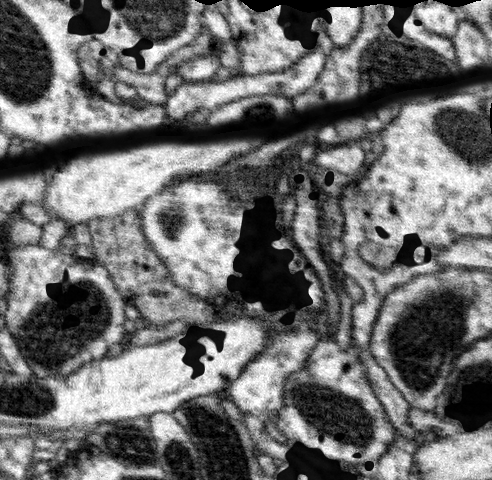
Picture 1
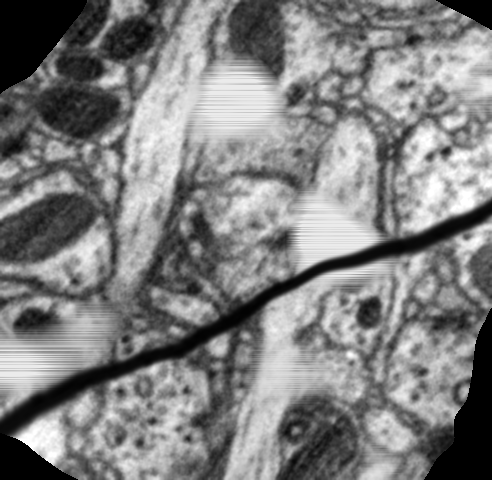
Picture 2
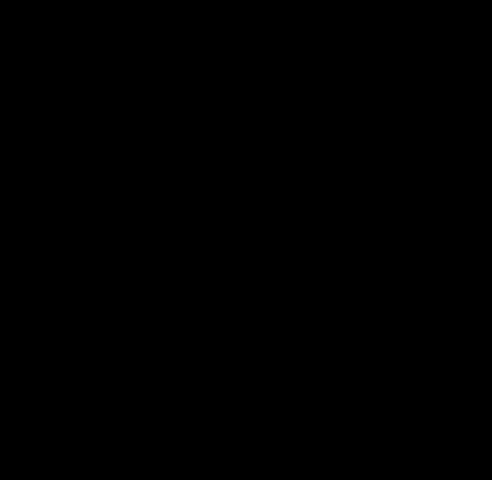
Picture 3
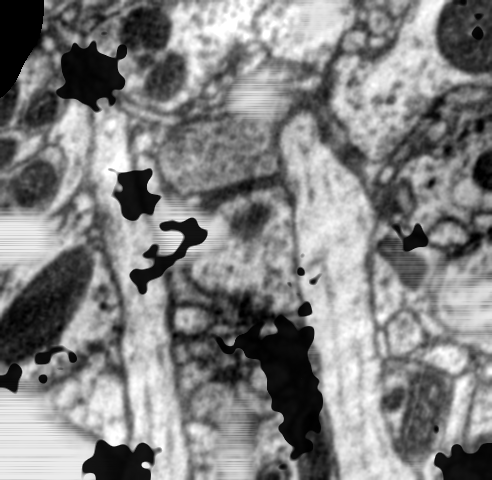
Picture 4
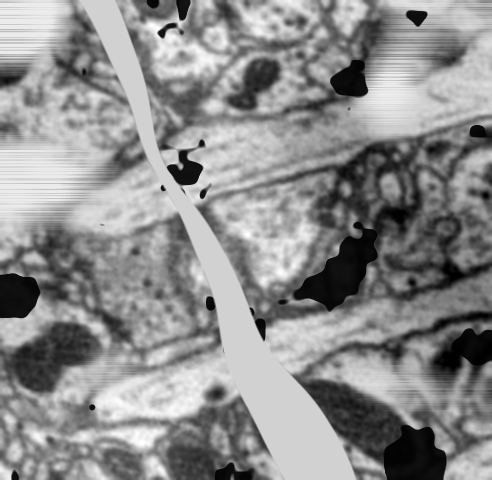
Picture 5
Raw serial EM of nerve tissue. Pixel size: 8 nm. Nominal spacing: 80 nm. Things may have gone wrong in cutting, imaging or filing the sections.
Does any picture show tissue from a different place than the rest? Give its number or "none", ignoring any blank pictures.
none

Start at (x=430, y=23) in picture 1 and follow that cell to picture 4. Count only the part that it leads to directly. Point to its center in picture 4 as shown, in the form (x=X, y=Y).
(x=462, y=388)

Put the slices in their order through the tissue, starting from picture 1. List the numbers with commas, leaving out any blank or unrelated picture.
1, 2, 5, 4

